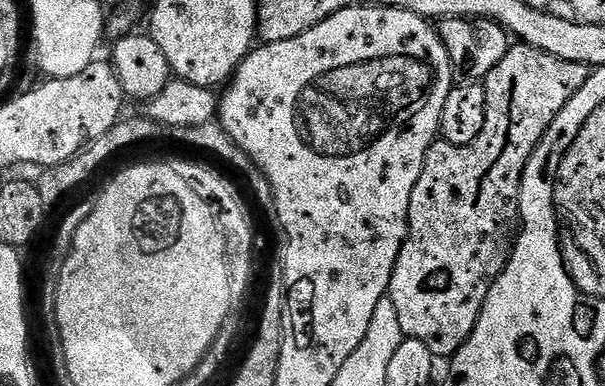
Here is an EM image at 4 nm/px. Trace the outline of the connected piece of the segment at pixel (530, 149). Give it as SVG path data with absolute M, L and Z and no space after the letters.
M516 42L508 46L505 57L493 65L485 80L485 129L481 129L477 141L468 147L436 141L429 149L421 177L417 177L417 185L413 185L413 197L409 197L407 239L393 269L389 297L393 305L397 305L397 317L401 317L404 336L421 341L421 345L440 360L450 360L461 345L469 341L481 317L485 297L489 297L489 289L511 258L511 248L520 226L519 190L523 170L549 125L553 125L557 113L561 113L573 93L585 85L588 74L585 65L561 61L561 57L553 57L553 53L541 53L541 49Z

